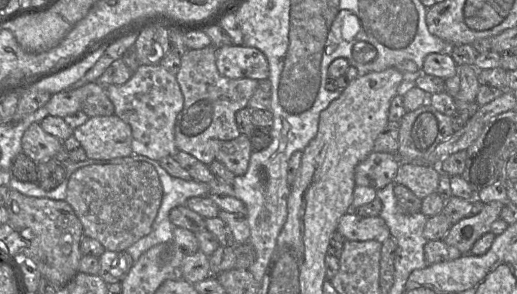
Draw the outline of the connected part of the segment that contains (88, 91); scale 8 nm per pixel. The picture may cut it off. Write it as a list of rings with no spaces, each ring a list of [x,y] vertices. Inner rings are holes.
[[[98,82],[87,83],[76,89],[51,94],[44,107],[49,115],[64,118],[81,110],[82,103],[89,95],[100,92],[105,92],[105,87]]]

